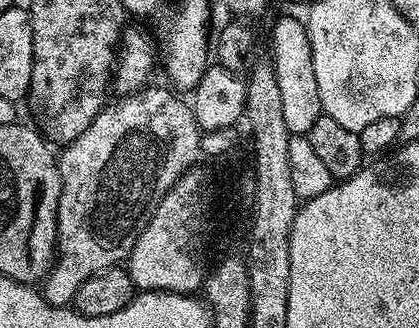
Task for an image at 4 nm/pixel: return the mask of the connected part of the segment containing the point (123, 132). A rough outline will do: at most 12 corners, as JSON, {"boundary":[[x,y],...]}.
{"boundary":[[173,90],[107,106],[57,156],[58,246],[73,304],[130,254],[200,159]]}

